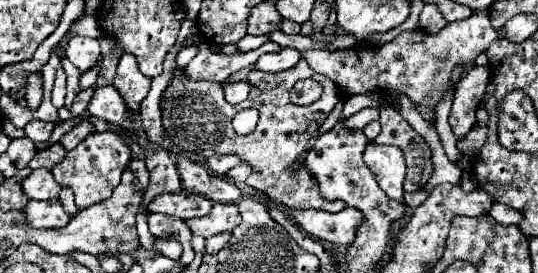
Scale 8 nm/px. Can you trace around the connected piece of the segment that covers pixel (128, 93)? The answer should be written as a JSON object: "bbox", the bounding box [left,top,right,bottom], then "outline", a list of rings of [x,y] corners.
{"bbox":[114,53,150,113],"outline":[[[128,53],[122,55],[120,65],[118,65],[118,73],[116,73],[116,79],[114,79],[114,87],[122,95],[126,107],[132,113],[138,113],[142,99],[150,91],[150,79],[140,73],[136,57],[130,57]]]}

